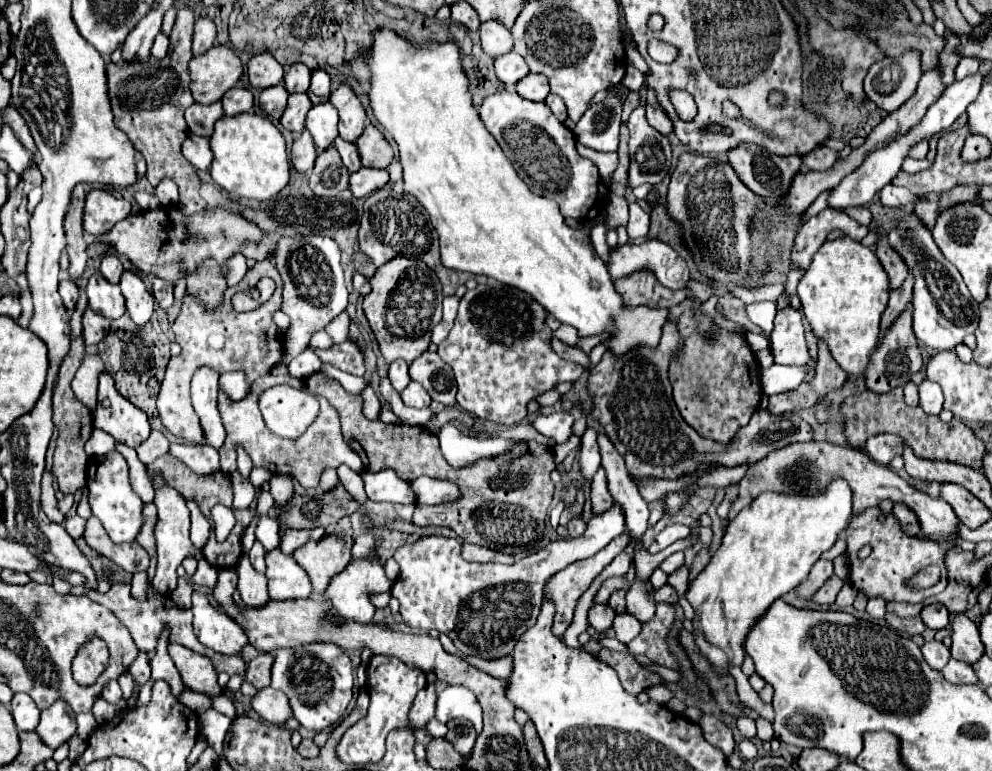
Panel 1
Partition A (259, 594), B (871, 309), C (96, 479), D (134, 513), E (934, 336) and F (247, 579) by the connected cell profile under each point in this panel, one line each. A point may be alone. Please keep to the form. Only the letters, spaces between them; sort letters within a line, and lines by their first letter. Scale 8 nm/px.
A F
B
C D
E

